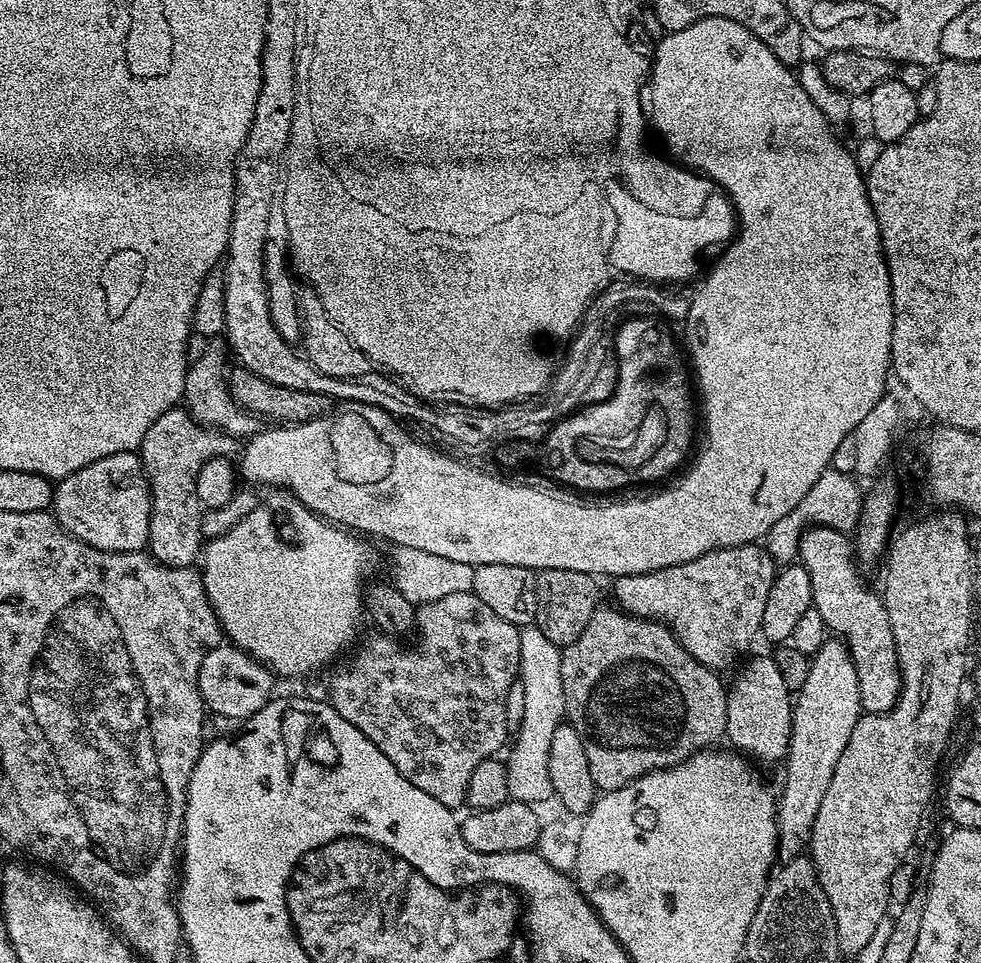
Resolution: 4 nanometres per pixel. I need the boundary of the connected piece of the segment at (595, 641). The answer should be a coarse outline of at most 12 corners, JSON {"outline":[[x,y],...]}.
{"outline":[[597,606],[560,654],[601,793],[727,730],[725,681]]}

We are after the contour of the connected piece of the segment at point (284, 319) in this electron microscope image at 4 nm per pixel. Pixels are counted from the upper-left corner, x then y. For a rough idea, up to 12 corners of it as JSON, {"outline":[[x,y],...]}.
{"outline":[[264,256],[223,261],[226,344],[249,372],[340,398],[293,356],[302,327]]}

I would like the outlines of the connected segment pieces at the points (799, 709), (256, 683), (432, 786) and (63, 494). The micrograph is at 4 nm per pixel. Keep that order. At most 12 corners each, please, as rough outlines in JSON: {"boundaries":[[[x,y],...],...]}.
{"boundaries":[[[843,639],[809,659],[792,706],[776,850],[807,849],[859,722]],[[231,642],[202,658],[205,709],[235,722],[273,699],[274,673]],[[470,591],[326,700],[449,810],[509,739],[520,628]],[[136,452],[55,485],[51,511],[103,552],[148,548],[152,488]]]}

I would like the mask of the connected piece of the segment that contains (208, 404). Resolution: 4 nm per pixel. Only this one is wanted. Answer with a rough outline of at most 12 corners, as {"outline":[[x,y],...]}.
{"outline":[[211,339],[184,375],[197,423],[246,438],[257,417],[228,389],[228,350]]}

